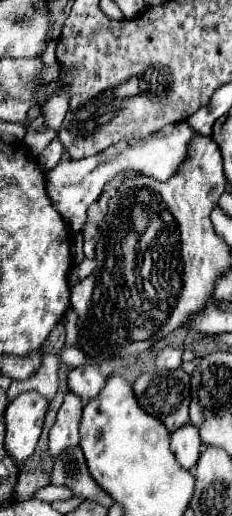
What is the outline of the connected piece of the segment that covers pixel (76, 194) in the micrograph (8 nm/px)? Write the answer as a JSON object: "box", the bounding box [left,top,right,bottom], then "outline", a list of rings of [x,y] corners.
{"box":[46,121,194,233],"outline":[[[182,121],[182,123],[166,125],[162,131],[154,133],[146,139],[138,139],[138,141],[130,141],[130,143],[118,143],[118,145],[112,145],[106,151],[92,155],[92,157],[86,157],[86,159],[60,161],[54,169],[50,169],[50,175],[46,173],[46,191],[48,191],[54,207],[58,209],[62,219],[66,221],[66,225],[74,233],[80,233],[84,223],[86,223],[88,207],[100,197],[104,185],[114,175],[130,169],[130,171],[136,171],[142,175],[150,175],[158,181],[168,181],[176,173],[178,165],[186,159],[188,143],[192,137],[194,137],[194,131],[188,127],[186,121]]]}

